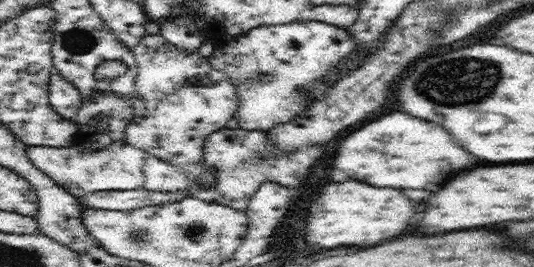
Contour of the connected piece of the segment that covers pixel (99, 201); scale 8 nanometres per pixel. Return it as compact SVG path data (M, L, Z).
M111 191L111 193L89 193L85 197L79 197L83 205L95 207L95 209L111 209L111 211L133 211L139 207L149 205L163 205L173 203L189 197L189 191L177 191L177 193L159 193L159 191Z

